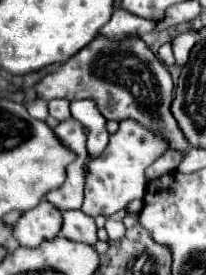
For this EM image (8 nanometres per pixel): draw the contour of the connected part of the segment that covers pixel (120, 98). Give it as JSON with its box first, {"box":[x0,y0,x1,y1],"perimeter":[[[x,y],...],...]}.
{"box":[35,37,189,153],"perimeter":[[[105,37],[93,39],[85,45],[77,55],[73,55],[65,65],[57,71],[49,73],[35,85],[37,95],[45,101],[51,99],[91,99],[105,119],[123,121],[125,117],[133,117],[139,125],[153,129],[159,137],[169,143],[169,149],[187,153],[189,141],[181,133],[173,113],[173,81],[167,67],[153,55],[153,51],[139,37],[125,37],[125,41],[105,41]]]}

